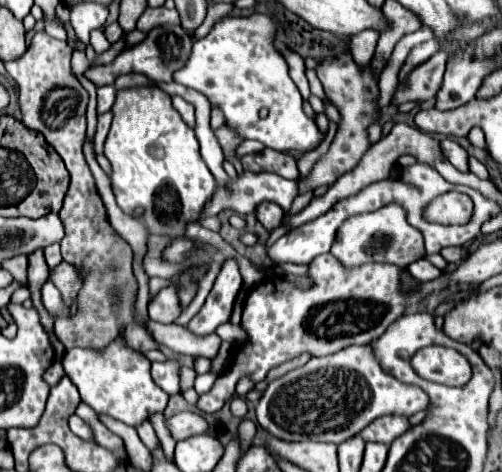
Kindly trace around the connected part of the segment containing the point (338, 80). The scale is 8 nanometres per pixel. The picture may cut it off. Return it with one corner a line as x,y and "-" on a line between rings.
342,54
338,58
330,58
326,62
318,64
318,78
324,86
324,92
328,94
328,98
336,104
336,108
342,114
342,126
338,128
338,134
330,146
330,152
316,162
312,174
306,180
300,180
300,192
306,190
314,190
322,184
330,186
330,182
336,182
338,176
350,172
360,158
366,154
366,150
370,148
368,136
366,136
366,128
372,124
374,118
378,118
378,110
374,106
374,100
378,96
378,86
376,80
370,74
370,68
360,70
350,54

